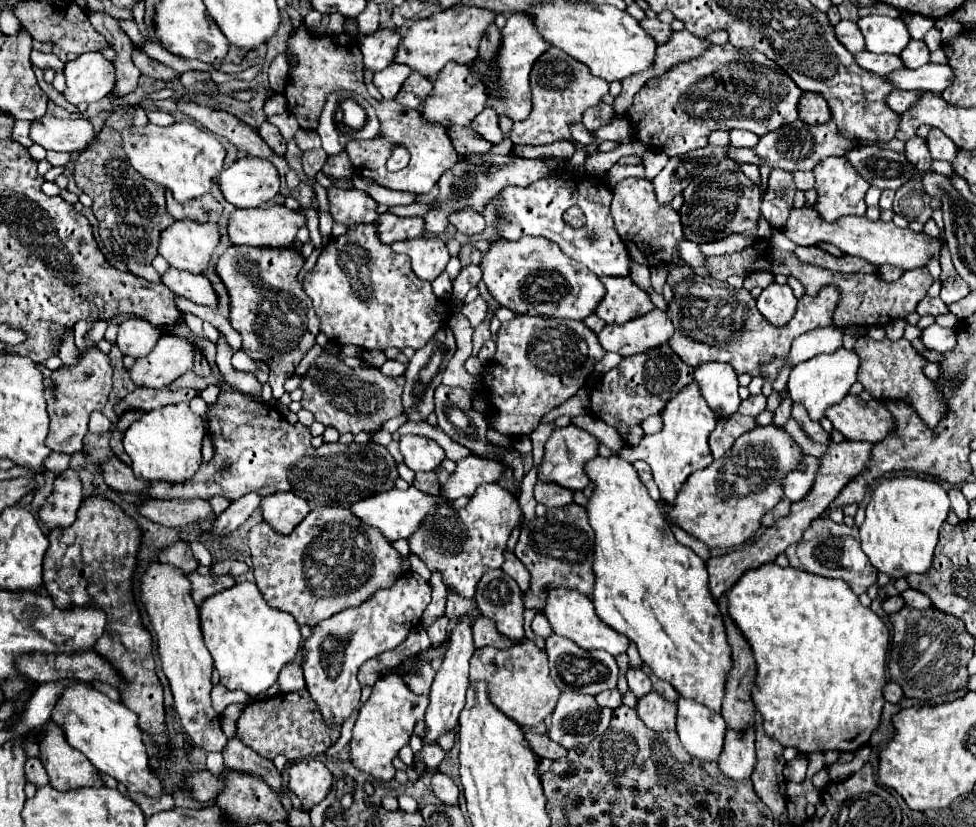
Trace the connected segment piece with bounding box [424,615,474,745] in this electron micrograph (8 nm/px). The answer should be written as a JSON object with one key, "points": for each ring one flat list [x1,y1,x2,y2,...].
{"points":[[462,615,458,619,458,623,454,625,454,629,450,631,450,641,448,641,448,651,444,655,444,661,442,661,442,667,440,671,436,673,434,677,434,683,432,683,432,691,430,691,430,705,426,709,426,741,424,745,428,743,434,743,434,737,438,737,438,733,442,733,444,729,454,729,458,725,458,715,460,711,464,709,464,703,466,703,466,689,468,689,468,665,470,665,470,657,474,653,474,643,472,643,472,619,468,615]]}

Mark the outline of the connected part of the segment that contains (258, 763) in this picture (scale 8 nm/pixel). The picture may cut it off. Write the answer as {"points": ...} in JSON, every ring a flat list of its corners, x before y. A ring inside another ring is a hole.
{"points":[[230,739,228,745,222,749,222,755,224,755,226,769,260,775,260,777,264,777,264,781,268,781,270,789,276,793,282,793,286,789,282,783,282,773,278,773,274,763,270,759,258,757,258,753,254,753,250,747,242,745,242,741]]}

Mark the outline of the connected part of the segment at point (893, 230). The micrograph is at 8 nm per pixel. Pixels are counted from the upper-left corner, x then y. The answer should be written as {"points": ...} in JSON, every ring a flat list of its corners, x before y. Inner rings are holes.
{"points":[[800,207,792,209,786,225,782,227,782,233,796,245,812,247,818,243,828,243,836,245,842,249,846,255,862,257,874,265,894,265,904,271,908,269,918,269,924,267,932,257,938,257,938,239,930,239,924,233,914,233,910,229,900,229,894,223,884,223,884,221,870,221,868,217,856,217,856,215,846,215,836,219,834,223,826,223,824,217,814,209,814,207]]}

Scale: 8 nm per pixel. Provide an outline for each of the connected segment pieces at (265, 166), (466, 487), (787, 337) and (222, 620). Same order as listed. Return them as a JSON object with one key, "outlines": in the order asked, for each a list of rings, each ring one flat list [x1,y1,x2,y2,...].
{"outlines":[[[244,157,218,175,218,185,234,207,260,207,278,195,280,177,270,161]],[[468,455,460,461,456,461,454,473,450,473,450,479,442,483,440,495,448,501,454,501,462,495,472,497,476,487,482,483,492,483,502,475,504,467,496,461,486,461,474,455]],[[694,281,690,285,674,287,674,297,668,303,666,315,674,323,674,335,668,339,672,351,690,367,698,367,708,361,720,361,732,365,740,373,752,377,758,375,758,361,768,361,772,357,786,357,792,341,814,327,830,325,830,311,824,309,828,301,804,295,798,301,798,309,788,325,774,329,766,325,766,319,758,315,756,299,746,289,730,289,726,283,716,281]],[[236,583,234,587,210,595,198,607,204,643,220,673,220,683,230,691,260,695,276,683,280,669,294,659,302,637,298,623,278,609,270,609,254,583]]]}

